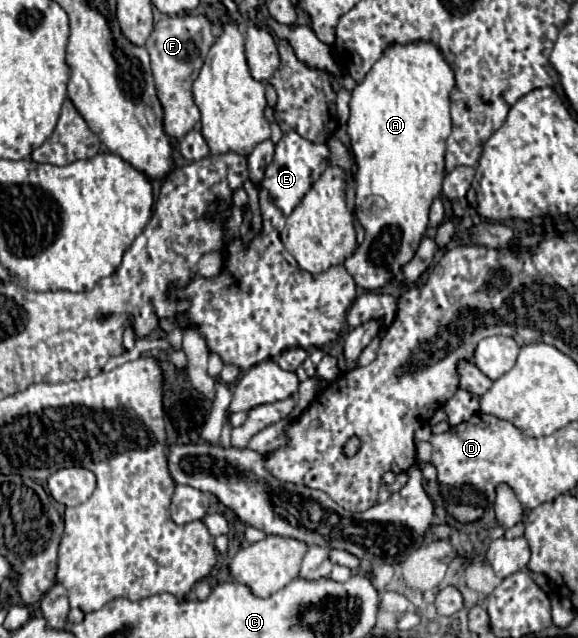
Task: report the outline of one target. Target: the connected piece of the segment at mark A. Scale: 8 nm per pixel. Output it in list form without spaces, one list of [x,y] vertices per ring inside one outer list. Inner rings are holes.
[[[412,41],[406,45],[394,43],[390,45],[384,55],[374,63],[374,67],[368,71],[368,75],[364,77],[364,81],[360,81],[350,97],[350,119],[348,119],[348,135],[352,139],[352,149],[354,149],[355,162],[358,163],[358,173],[355,176],[356,182],[356,219],[360,221],[360,225],[364,227],[364,243],[356,249],[356,253],[352,257],[348,257],[344,261],[346,271],[352,275],[352,279],[356,281],[358,287],[364,289],[378,289],[382,285],[386,285],[388,281],[392,281],[394,277],[398,277],[400,269],[414,257],[426,227],[428,227],[428,211],[430,205],[434,201],[434,197],[440,195],[442,191],[442,179],[445,176],[444,155],[446,149],[446,139],[452,133],[452,121],[450,121],[450,91],[454,87],[454,71],[448,65],[448,61],[444,59],[444,53],[438,49],[438,45],[430,43],[430,41]]]

